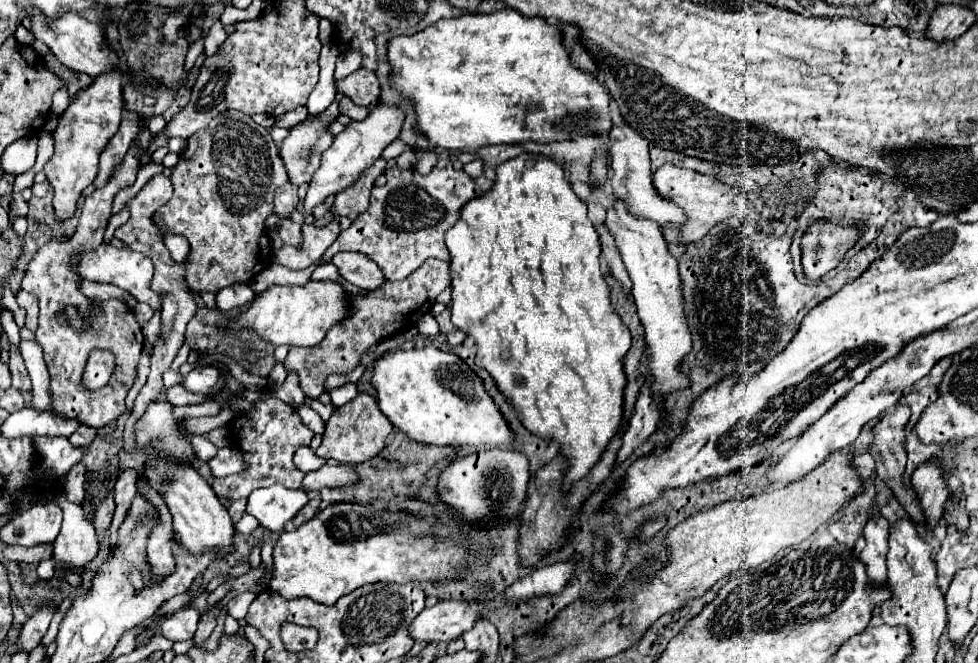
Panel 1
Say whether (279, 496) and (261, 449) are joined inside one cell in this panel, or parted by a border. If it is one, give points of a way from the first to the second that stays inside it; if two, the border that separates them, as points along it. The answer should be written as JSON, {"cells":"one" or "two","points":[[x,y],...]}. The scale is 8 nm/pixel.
{"cells":"two","points":[[246,512],[249,495],[257,489],[272,487],[276,484],[285,486],[288,490],[301,488]]}

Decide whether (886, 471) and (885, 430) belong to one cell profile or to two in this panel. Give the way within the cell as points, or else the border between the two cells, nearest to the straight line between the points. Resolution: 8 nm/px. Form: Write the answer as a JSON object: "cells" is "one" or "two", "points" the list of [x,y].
{"cells":"one","points":[[885,453]]}

